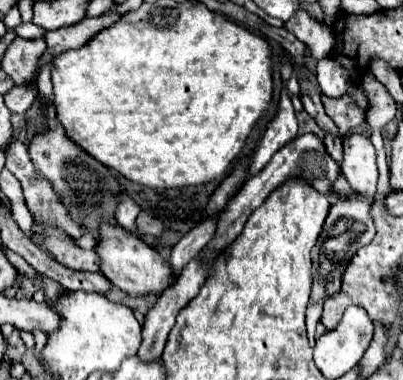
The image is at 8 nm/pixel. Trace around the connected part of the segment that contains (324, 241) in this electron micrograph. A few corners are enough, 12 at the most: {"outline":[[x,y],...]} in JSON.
{"outline":[[337,200],[311,250],[309,304],[341,290],[353,254],[375,238],[373,202]]}

